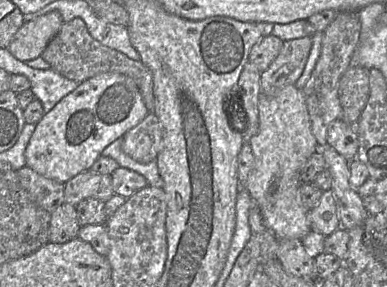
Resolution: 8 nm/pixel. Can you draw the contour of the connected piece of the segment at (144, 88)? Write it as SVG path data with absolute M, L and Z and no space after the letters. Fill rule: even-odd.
M74 18L69 22L64 22L58 33L44 49L41 57L50 65L50 69L78 83L84 82L101 73L114 72L123 74L134 80L148 112L154 112L155 97L152 72L141 60L132 60L125 54L104 46L92 38L85 22L81 18Z

